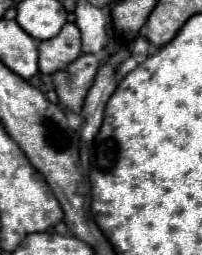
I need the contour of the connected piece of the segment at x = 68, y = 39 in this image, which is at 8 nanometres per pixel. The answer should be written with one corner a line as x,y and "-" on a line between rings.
66,23
54,39
40,41
38,55
38,67
42,73
56,73
66,69
74,59
82,55
78,27
74,27
74,23

